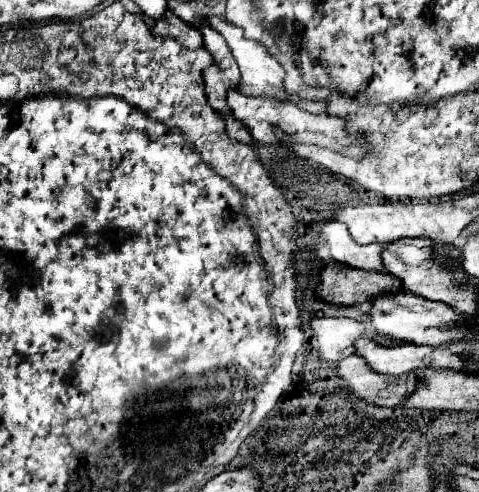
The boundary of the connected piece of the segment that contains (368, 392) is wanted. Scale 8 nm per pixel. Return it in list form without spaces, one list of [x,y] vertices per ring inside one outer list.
[[[355,354],[337,362],[337,376],[343,380],[343,386],[349,394],[363,402],[379,404],[381,408],[399,406],[417,384],[415,374],[379,376],[365,364],[363,358]]]

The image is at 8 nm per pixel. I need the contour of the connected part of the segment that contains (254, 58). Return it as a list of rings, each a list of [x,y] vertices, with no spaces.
[[[207,16],[207,22],[211,24],[213,30],[217,30],[225,40],[227,40],[227,46],[231,48],[237,64],[239,64],[239,70],[241,70],[241,82],[239,82],[239,92],[243,94],[251,94],[251,96],[273,96],[273,98],[279,98],[279,100],[291,100],[295,104],[301,104],[297,96],[287,96],[283,92],[283,68],[269,56],[267,48],[261,46],[259,42],[253,42],[253,40],[247,40],[243,36],[243,30],[217,18],[217,16]]]

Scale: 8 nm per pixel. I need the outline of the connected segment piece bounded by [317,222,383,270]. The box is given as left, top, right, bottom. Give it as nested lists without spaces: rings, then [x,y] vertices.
[[[323,222],[317,244],[329,252],[331,258],[335,258],[341,264],[349,264],[353,268],[361,270],[381,270],[381,244],[367,244],[359,246],[353,244],[353,238],[349,236],[345,224],[341,222]]]

